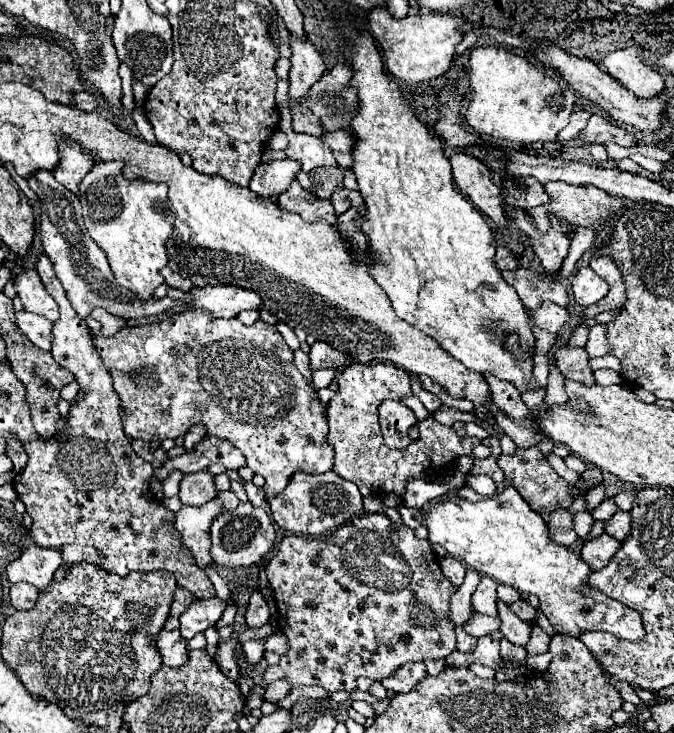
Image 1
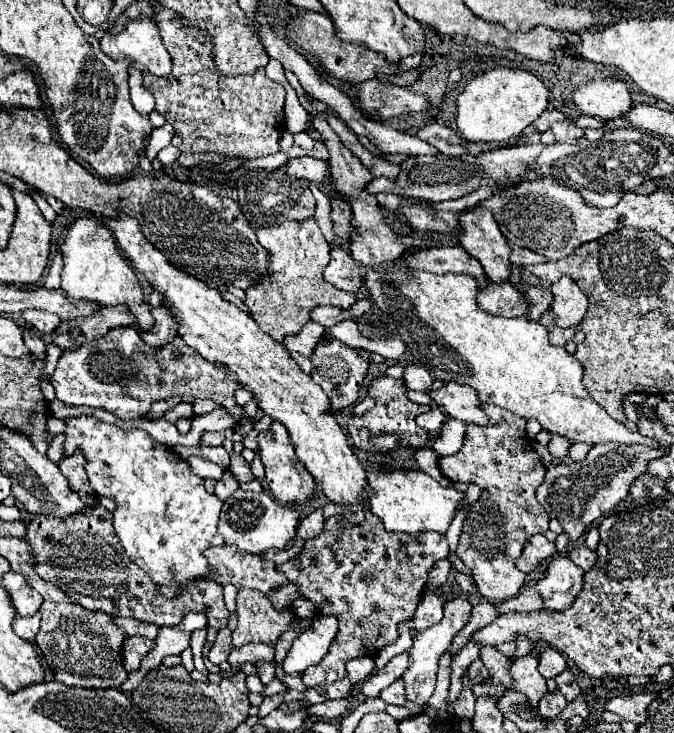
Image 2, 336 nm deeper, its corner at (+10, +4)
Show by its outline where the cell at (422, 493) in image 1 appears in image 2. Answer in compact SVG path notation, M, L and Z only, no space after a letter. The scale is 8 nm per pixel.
M483 404L483 408L489 424L467 424L463 448L453 456L439 458L439 468L451 482L473 482L489 492L489 500L479 506L479 514L469 512L457 556L473 570L479 594L499 604L513 598L513 592L523 586L525 574L517 570L515 560L529 536L549 530L549 514L535 500L535 490L545 478L545 466L525 434L525 418L493 404Z

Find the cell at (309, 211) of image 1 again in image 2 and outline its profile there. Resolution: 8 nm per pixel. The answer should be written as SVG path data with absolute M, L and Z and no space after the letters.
M315 218L307 220L285 220L281 224L257 230L257 238L263 248L271 252L269 276L247 290L245 304L251 316L261 326L263 332L273 336L273 340L283 342L287 334L299 334L309 322L309 312L319 304L331 304L341 308L351 308L357 298L351 292L341 292L333 284L323 280L323 270L329 262L329 244L323 238Z

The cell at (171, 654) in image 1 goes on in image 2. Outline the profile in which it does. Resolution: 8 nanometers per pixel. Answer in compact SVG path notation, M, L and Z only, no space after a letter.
M131 636L125 640L123 650L125 650L125 670L135 672L141 666L141 660L147 656L149 648L153 648L153 642L141 638L141 636Z

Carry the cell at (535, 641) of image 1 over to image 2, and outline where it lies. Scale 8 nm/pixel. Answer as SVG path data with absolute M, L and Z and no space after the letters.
M531 652L521 656L521 658L515 658L509 672L513 676L513 690L519 690L523 692L527 698L529 698L529 706L535 708L539 698L547 692L547 686L545 686L545 678L539 674L539 660L537 656L533 656Z

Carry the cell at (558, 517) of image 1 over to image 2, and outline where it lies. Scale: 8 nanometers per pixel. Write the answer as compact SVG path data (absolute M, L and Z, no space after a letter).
M535 534L525 542L525 548L521 552L521 556L517 558L517 568L521 568L521 572L529 574L533 572L537 566L541 566L543 560L555 556L555 544L549 542L543 534Z

